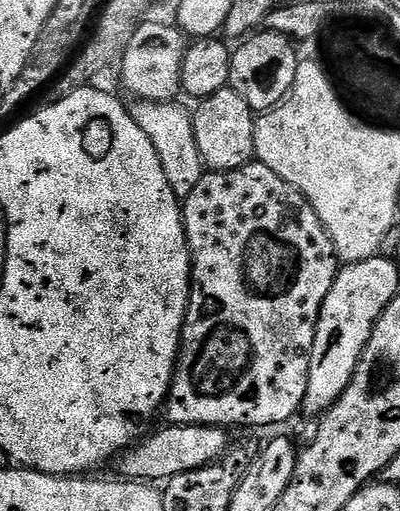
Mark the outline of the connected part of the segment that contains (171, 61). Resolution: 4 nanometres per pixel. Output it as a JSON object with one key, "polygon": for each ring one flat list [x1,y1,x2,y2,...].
{"polygon":[[142,23,131,43,125,48,125,55,119,62,121,77,134,94,143,101,173,101,176,93,182,92,181,68,187,50,187,37,180,28,169,25]]}

